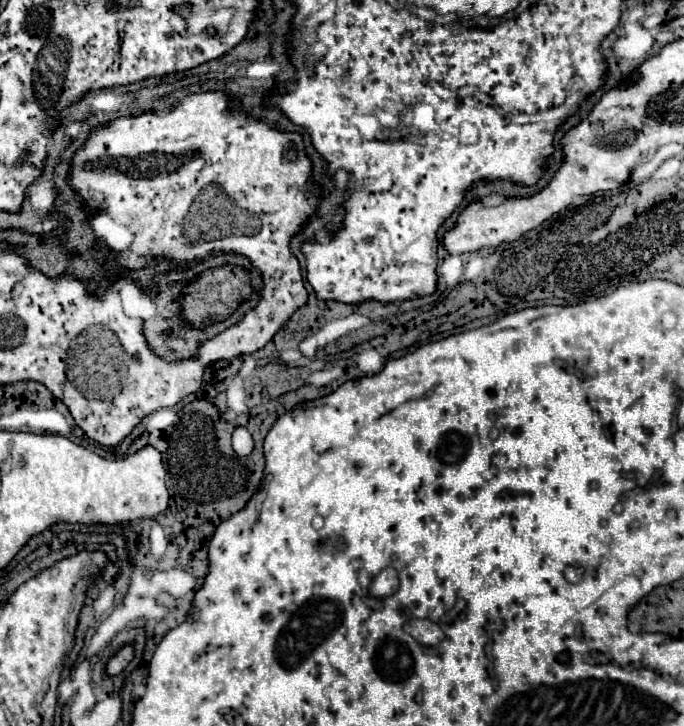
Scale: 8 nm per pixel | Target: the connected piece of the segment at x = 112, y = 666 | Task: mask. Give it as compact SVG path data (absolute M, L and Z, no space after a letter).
M123 646L123 648L109 660L109 664L107 664L107 674L111 674L111 676L119 674L119 672L131 662L131 658L133 658L133 646Z

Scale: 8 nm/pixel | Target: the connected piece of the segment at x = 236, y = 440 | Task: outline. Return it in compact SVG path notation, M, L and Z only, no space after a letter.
M235 428L233 432L233 450L239 456L249 456L253 450L253 438L247 428Z

